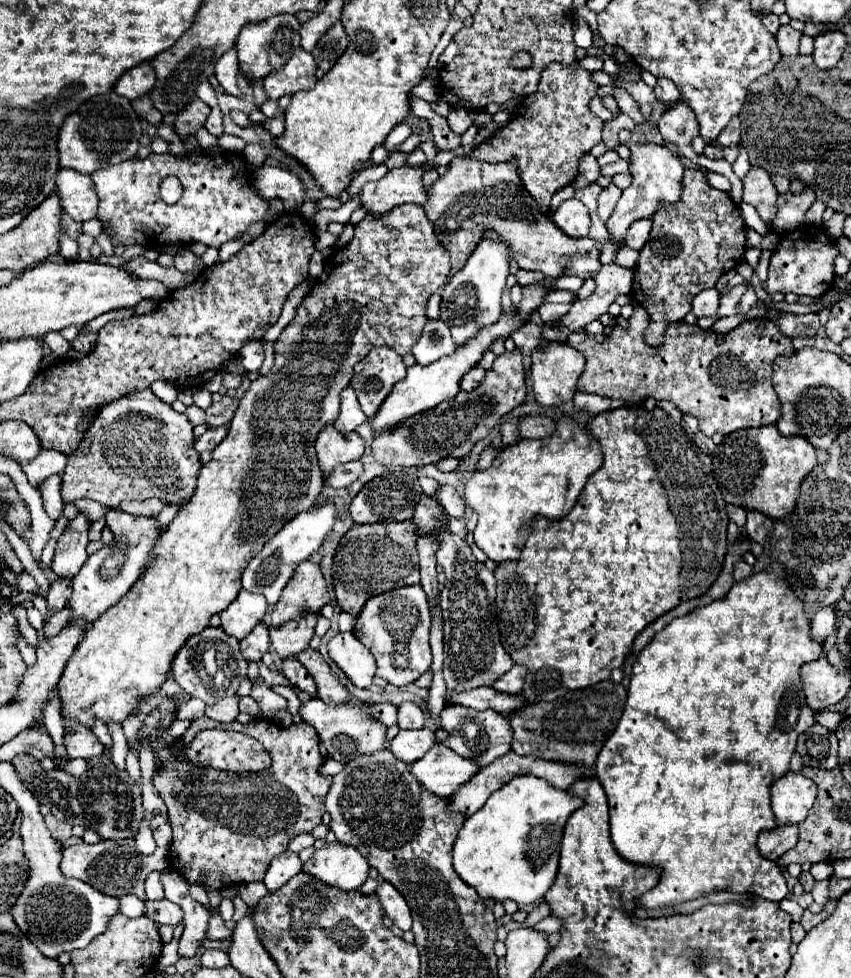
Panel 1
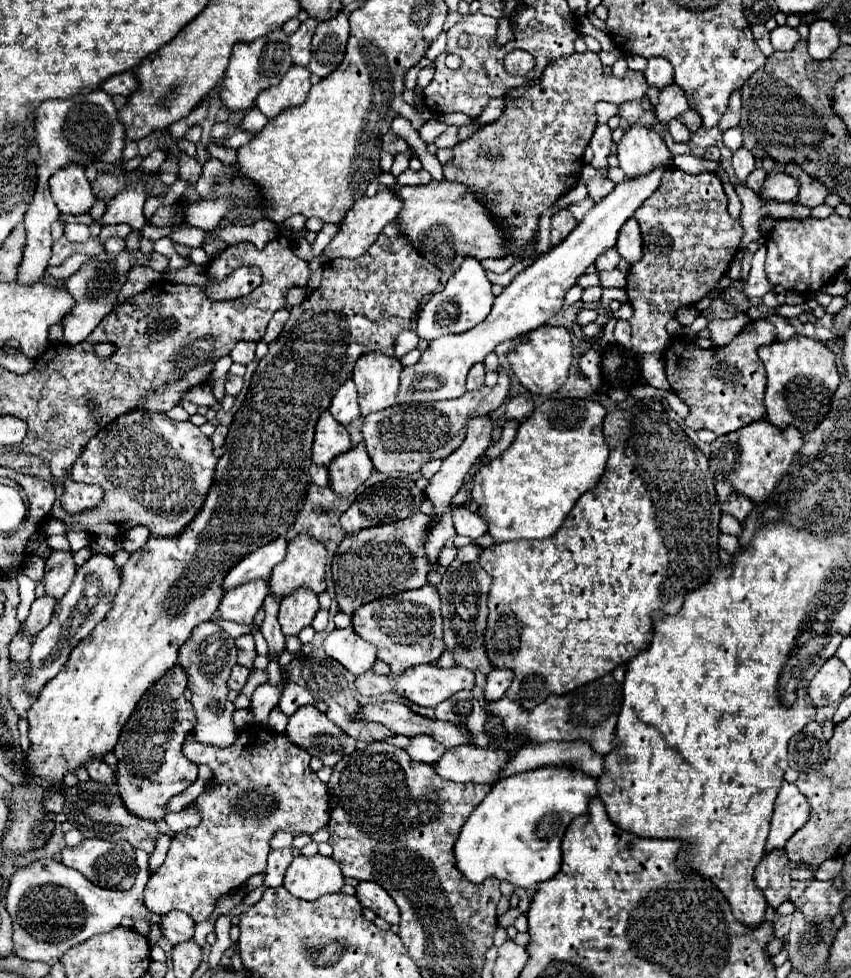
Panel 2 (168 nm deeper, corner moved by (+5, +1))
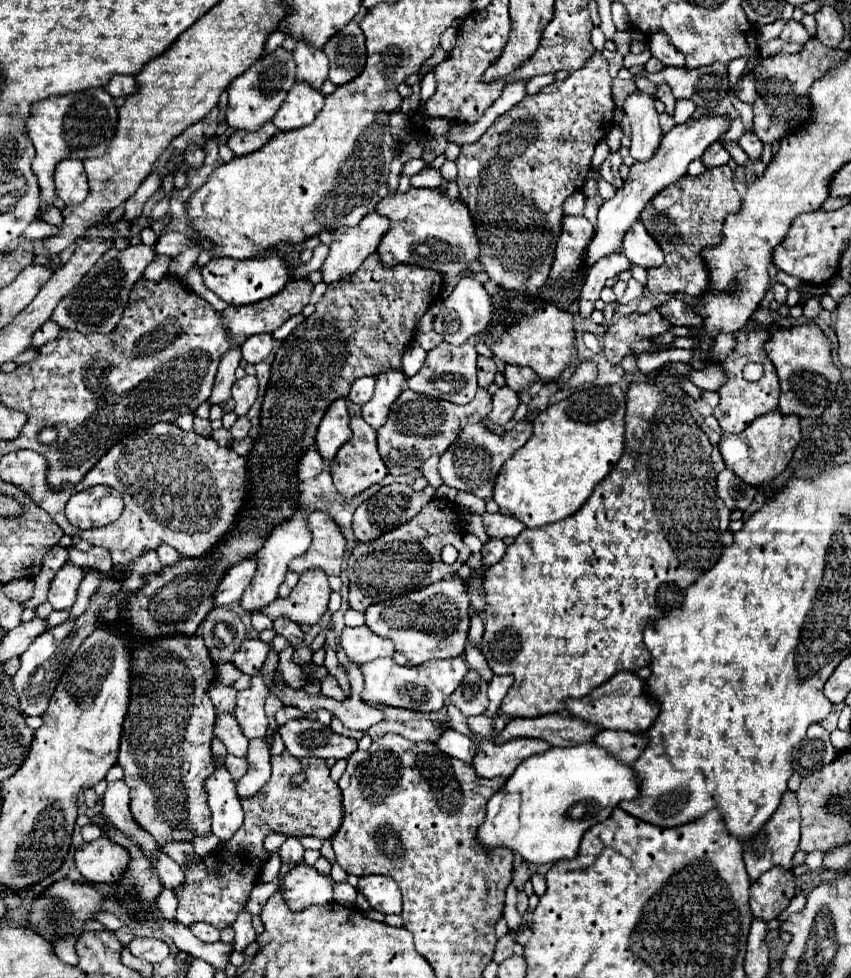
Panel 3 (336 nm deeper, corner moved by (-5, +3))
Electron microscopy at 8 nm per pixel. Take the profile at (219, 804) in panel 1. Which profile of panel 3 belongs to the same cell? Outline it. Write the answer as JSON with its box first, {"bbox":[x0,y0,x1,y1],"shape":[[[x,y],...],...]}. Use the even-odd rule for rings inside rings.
{"bbox":[174,754,342,930],"shape":[[[278,754],[272,756],[272,776],[268,780],[268,784],[254,794],[254,798],[240,798],[242,808],[244,808],[244,824],[240,826],[240,830],[222,844],[222,856],[216,856],[216,864],[212,870],[206,868],[206,862],[200,858],[198,862],[190,862],[186,866],[182,866],[184,872],[184,884],[174,888],[174,894],[178,898],[178,908],[176,908],[176,920],[184,926],[192,924],[192,922],[208,922],[218,930],[224,930],[228,926],[234,924],[238,912],[242,910],[242,906],[246,904],[258,874],[262,872],[262,866],[268,862],[270,852],[264,850],[264,838],[270,832],[284,832],[288,836],[316,836],[316,838],[330,838],[336,834],[336,830],[342,824],[342,796],[338,790],[338,784],[330,778],[330,768],[326,766],[324,760],[318,758],[294,758],[292,754]],[[296,774],[306,774],[302,784],[294,784],[292,778]]]}

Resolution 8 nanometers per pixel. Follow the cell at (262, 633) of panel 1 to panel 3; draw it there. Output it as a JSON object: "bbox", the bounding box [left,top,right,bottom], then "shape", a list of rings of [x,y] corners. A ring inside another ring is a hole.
{"bbox":[234,640,270,674],"shape":[[[244,640],[242,648],[238,650],[238,654],[234,654],[234,666],[238,666],[244,674],[258,674],[258,670],[262,668],[266,656],[268,656],[270,646],[262,640]]]}

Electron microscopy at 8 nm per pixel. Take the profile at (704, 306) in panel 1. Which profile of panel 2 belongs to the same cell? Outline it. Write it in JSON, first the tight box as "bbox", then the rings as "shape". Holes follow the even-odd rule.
{"bbox":[676,306,700,326],"shape":[[[686,306],[686,308],[678,308],[676,310],[676,320],[682,324],[682,326],[690,326],[696,318],[700,316],[700,312],[696,310],[696,308],[692,308],[692,306]]]}

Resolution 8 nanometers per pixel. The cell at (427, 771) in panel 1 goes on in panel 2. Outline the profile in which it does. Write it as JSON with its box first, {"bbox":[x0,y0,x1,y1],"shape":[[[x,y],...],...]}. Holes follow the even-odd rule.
{"bbox":[434,746,510,784],"shape":[[[460,746],[460,748],[450,748],[442,756],[442,760],[438,760],[434,766],[444,780],[494,784],[500,778],[508,760],[510,752],[506,750]]]}

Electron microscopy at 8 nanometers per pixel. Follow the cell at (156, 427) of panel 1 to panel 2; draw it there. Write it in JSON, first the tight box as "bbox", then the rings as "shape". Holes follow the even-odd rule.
{"bbox":[52,412,218,538],"shape":[[[130,412],[128,416],[120,416],[116,424],[108,424],[100,436],[94,436],[88,442],[88,448],[80,454],[80,460],[76,460],[72,468],[72,480],[74,482],[94,482],[104,486],[104,500],[96,510],[84,512],[84,514],[68,514],[62,512],[60,506],[60,496],[64,488],[56,486],[56,504],[52,510],[52,518],[62,520],[66,526],[66,532],[72,526],[80,526],[86,534],[106,534],[108,526],[114,524],[124,524],[118,526],[118,538],[128,530],[136,526],[146,526],[152,536],[178,536],[186,530],[186,526],[196,518],[200,512],[204,498],[208,490],[212,488],[214,482],[214,468],[216,468],[218,456],[212,452],[210,440],[200,432],[198,426],[192,422],[174,422],[166,414],[156,414],[156,412]]]}

